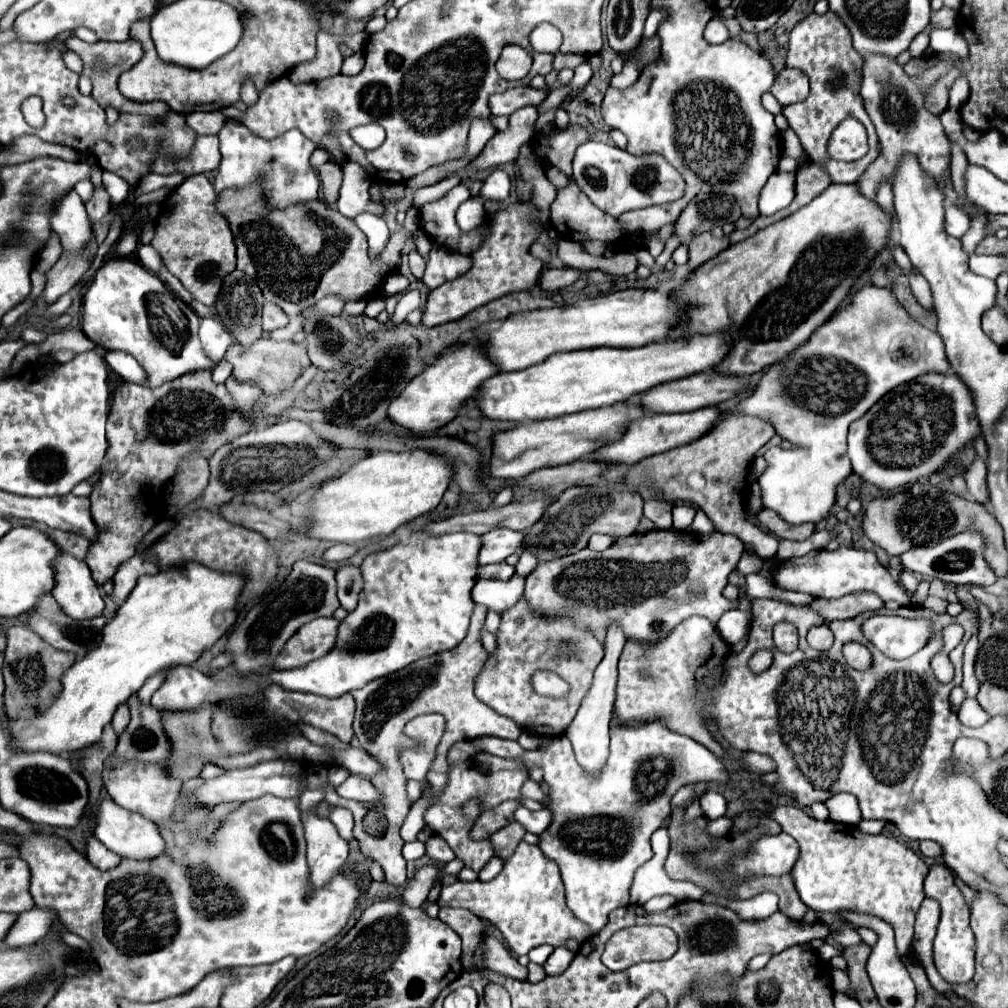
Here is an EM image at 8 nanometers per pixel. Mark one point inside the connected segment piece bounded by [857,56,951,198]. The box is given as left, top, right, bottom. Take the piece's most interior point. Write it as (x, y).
(894, 101)

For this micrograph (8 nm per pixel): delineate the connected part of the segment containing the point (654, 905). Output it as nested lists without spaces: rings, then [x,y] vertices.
[[[655,896],[655,898],[651,898],[651,900],[647,900],[645,904],[643,904],[643,908],[647,910],[647,912],[663,912],[663,910],[667,910],[669,906],[673,906],[677,900],[673,898],[673,896]]]

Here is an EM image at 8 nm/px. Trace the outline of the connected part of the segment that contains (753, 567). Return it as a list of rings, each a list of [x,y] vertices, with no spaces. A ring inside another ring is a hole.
[[[745,550],[743,556],[741,556],[741,562],[737,566],[737,574],[747,576],[747,574],[753,574],[753,572],[761,572],[761,568],[763,568],[763,560],[755,552]]]

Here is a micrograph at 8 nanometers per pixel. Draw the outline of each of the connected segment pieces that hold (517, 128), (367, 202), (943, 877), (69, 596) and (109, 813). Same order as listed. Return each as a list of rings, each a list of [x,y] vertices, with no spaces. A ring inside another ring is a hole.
[[[525,106],[515,110],[509,116],[509,128],[505,132],[497,132],[483,152],[469,164],[469,168],[485,170],[485,168],[495,168],[505,162],[513,162],[519,156],[519,148],[531,140],[535,120],[539,112],[537,106]]]
[[[345,162],[343,164],[343,186],[339,192],[337,210],[347,218],[355,218],[363,212],[383,216],[385,212],[383,204],[371,200],[371,194],[369,194],[371,184],[373,184],[371,176],[359,164]]]
[[[931,866],[927,880],[925,880],[925,894],[929,898],[935,898],[941,904],[941,920],[937,926],[937,936],[933,944],[933,956],[935,956],[935,968],[939,974],[951,982],[969,982],[975,974],[975,936],[969,928],[969,906],[963,900],[963,894],[955,886],[953,874],[947,866]]]
[[[69,552],[57,556],[57,584],[53,588],[53,598],[73,620],[91,620],[101,616],[105,608],[89,566],[73,558]]]
[[[105,798],[99,804],[95,838],[101,840],[111,852],[115,852],[123,858],[131,858],[131,860],[155,860],[165,854],[165,840],[161,838],[157,826],[153,822],[145,820],[143,816],[117,806],[111,798]]]

